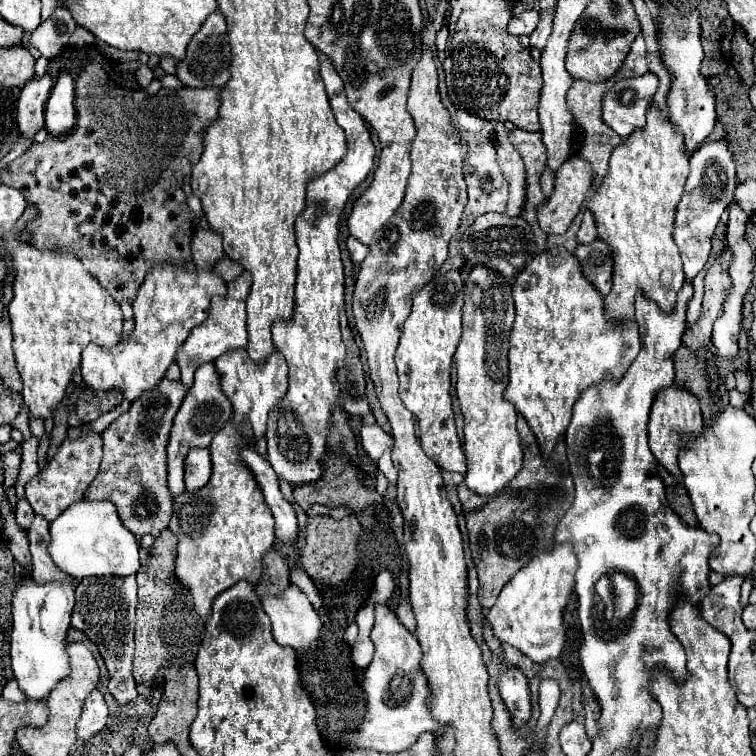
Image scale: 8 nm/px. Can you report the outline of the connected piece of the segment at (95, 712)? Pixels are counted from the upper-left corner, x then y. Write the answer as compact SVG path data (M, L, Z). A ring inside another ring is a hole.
M94 691L84 701L84 711L82 711L82 715L78 719L78 727L76 727L78 739L82 743L88 741L92 735L96 735L98 731L104 729L106 721L108 721L108 705L104 703L102 693Z

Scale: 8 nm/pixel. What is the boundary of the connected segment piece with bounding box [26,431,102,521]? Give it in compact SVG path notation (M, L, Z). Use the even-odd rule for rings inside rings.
M86 431L76 439L66 437L62 441L62 445L58 447L54 459L50 459L46 463L46 467L26 483L28 503L32 505L34 513L44 515L48 521L54 521L68 505L72 505L76 501L82 501L84 495L86 495L86 489L90 487L90 483L94 481L94 477L98 473L100 459L102 459L100 433Z

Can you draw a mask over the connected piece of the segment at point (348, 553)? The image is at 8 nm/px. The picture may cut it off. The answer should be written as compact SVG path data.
M318 515L308 519L308 535L306 535L306 545L302 549L302 567L314 581L322 581L326 585L342 585L354 571L358 563L358 553L356 553L356 539L362 531L356 515L348 515L344 519L334 519L330 515Z

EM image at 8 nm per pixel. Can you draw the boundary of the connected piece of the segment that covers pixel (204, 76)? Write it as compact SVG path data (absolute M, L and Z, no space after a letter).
M214 11L202 25L202 29L192 37L186 59L176 63L176 77L188 87L222 87L228 81L230 65L230 45L226 37L226 19L222 13Z

